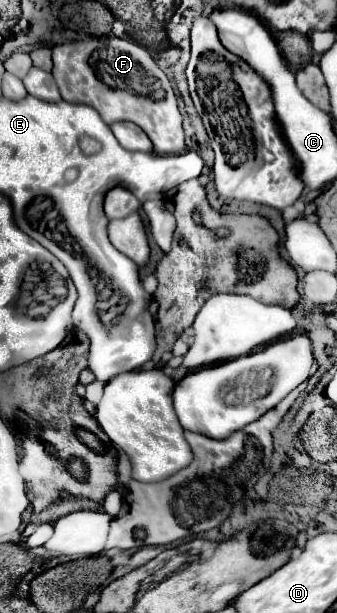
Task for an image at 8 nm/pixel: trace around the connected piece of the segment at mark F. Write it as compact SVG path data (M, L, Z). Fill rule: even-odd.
M110 37L110 39L100 39L100 41L90 39L90 41L58 45L54 47L52 57L50 57L48 47L40 47L40 49L34 49L30 57L36 67L46 69L46 71L52 69L52 59L54 59L52 75L56 79L56 85L64 101L84 103L98 109L102 121L106 121L108 125L114 121L136 123L140 129L146 131L158 155L176 155L186 149L184 131L182 131L182 115L178 111L172 85L144 47L134 45L132 41L126 41L126 39ZM74 45L86 47L86 55L80 57L80 49Z

